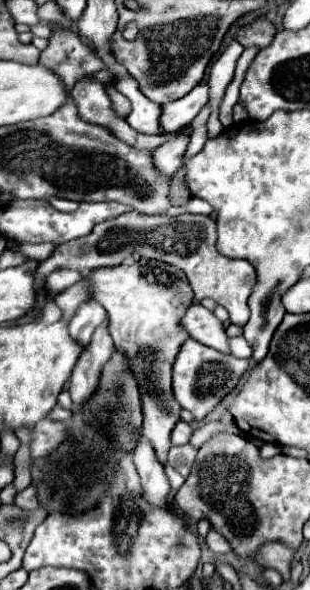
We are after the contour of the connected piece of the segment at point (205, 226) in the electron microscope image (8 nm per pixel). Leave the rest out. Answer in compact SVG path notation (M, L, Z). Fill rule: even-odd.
M131 211L115 219L107 219L107 223L99 223L99 227L93 227L91 235L85 235L83 239L71 239L55 247L53 255L39 263L35 277L39 283L45 283L47 275L55 269L75 269L87 273L99 267L115 267L121 265L127 257L131 257L133 251L137 249L147 259L179 267L187 275L197 301L209 297L217 305L229 311L231 323L245 325L249 319L247 299L257 281L255 269L251 267L251 263L243 259L223 257L215 249L215 241L217 241L217 223L211 217L189 215L189 213L177 217L141 215L137 211Z

